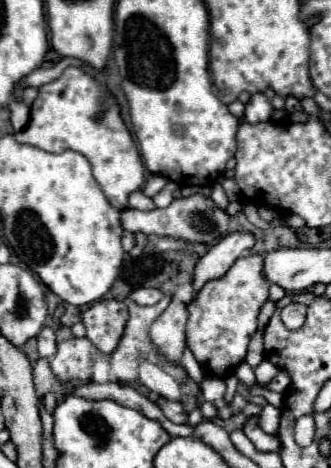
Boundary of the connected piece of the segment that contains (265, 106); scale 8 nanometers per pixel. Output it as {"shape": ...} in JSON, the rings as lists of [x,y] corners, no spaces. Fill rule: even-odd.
{"shape":[[[258,92],[258,94],[252,94],[250,102],[246,104],[246,112],[244,112],[244,122],[248,124],[256,124],[256,122],[262,122],[262,120],[268,120],[270,114],[272,114],[272,102],[266,98],[264,92]]]}

